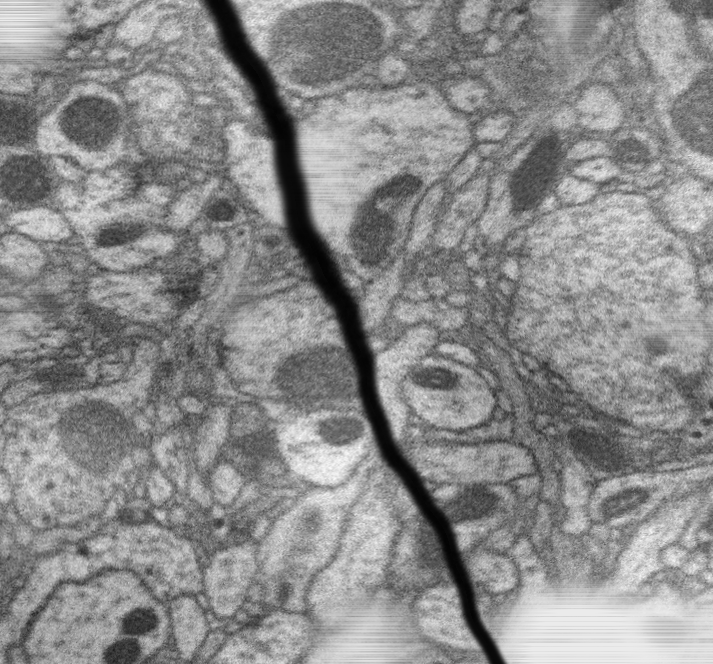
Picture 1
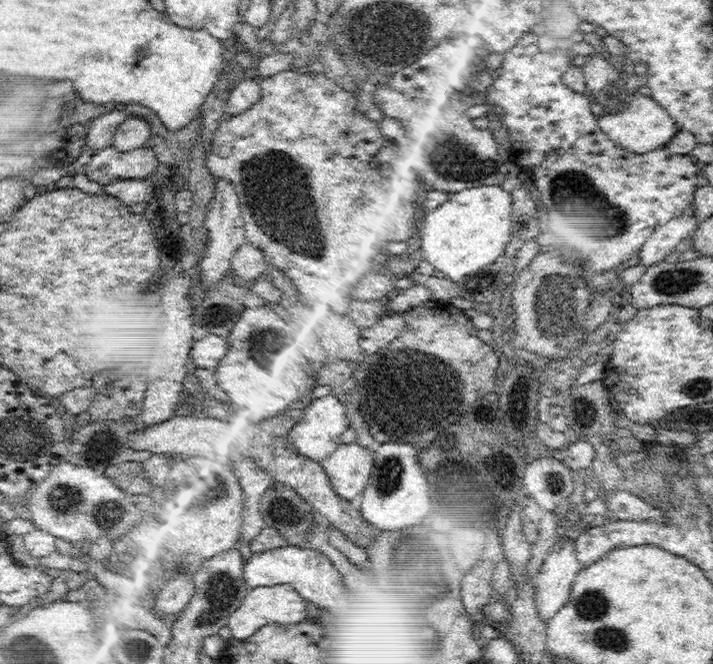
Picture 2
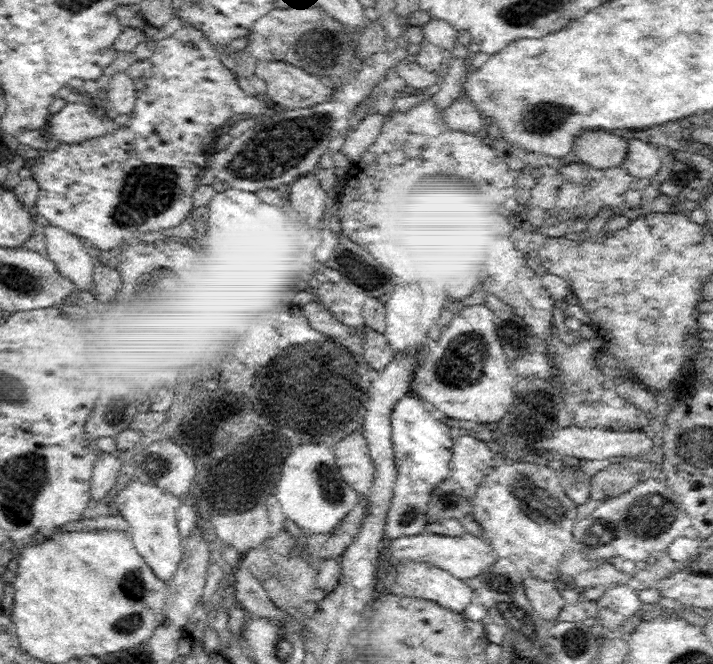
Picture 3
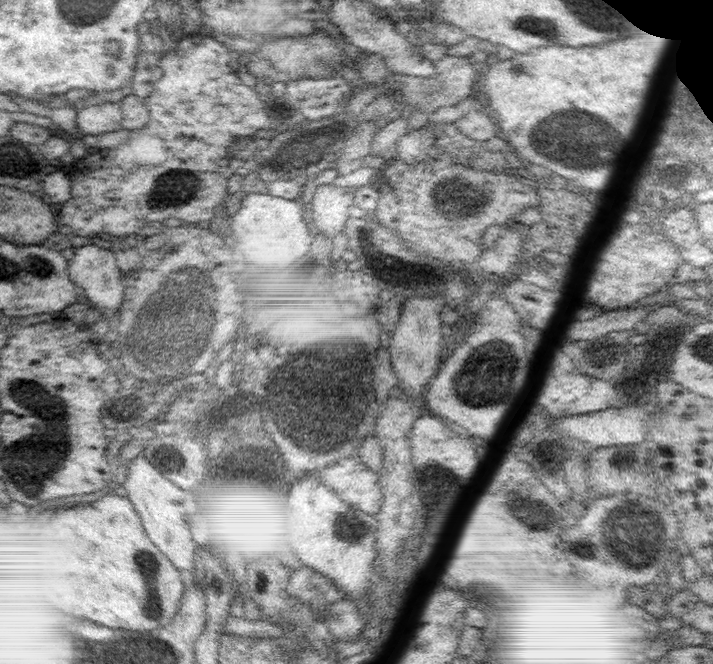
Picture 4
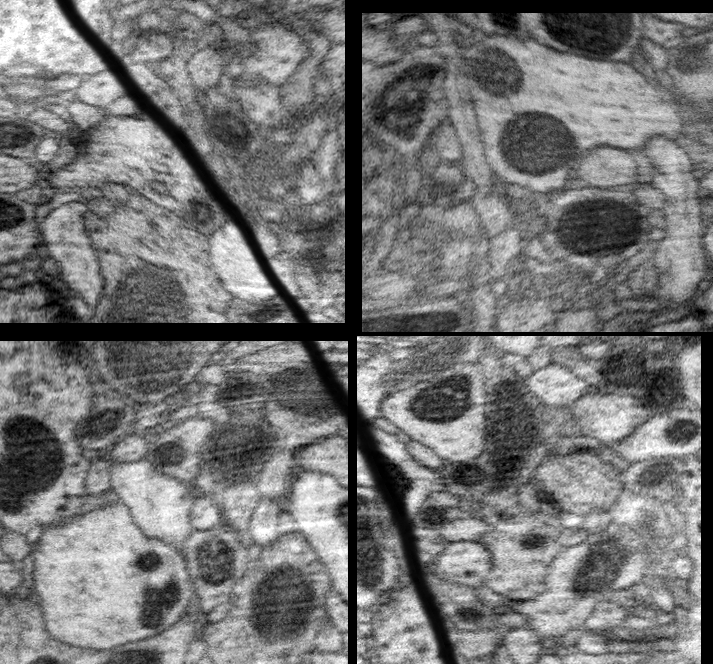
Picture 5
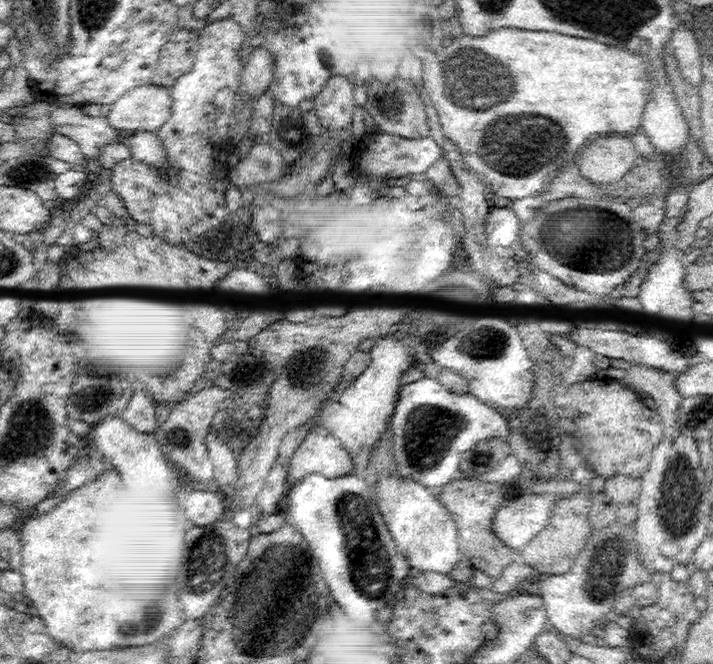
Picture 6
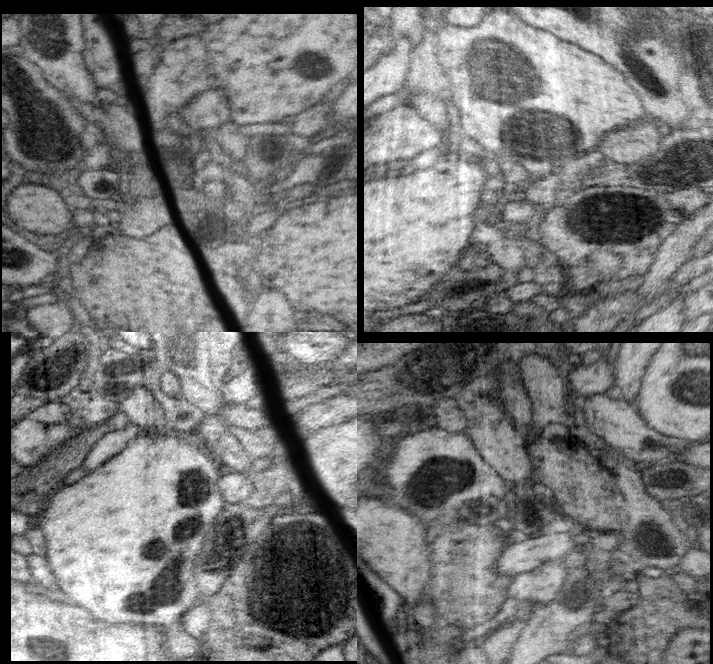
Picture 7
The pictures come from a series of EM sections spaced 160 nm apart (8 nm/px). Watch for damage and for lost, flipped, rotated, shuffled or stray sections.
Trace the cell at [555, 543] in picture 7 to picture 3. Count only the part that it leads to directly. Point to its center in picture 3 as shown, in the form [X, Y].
[466, 556]

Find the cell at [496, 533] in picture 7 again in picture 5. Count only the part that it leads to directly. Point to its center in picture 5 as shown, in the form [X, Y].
[424, 544]

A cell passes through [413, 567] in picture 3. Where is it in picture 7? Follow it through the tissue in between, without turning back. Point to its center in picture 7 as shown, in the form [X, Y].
[393, 542]

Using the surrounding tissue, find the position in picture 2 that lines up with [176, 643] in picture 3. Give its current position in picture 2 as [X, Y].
[542, 653]

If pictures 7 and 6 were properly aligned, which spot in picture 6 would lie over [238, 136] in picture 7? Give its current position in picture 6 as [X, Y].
[269, 122]

